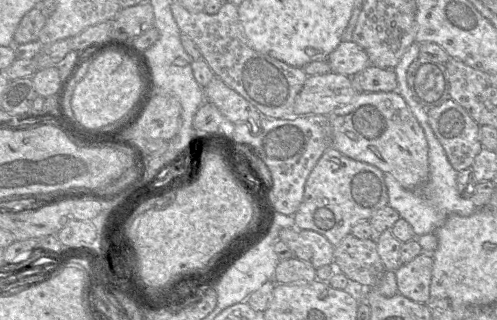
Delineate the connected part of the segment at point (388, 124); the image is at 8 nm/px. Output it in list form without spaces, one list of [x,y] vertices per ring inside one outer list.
[[[397,91],[359,93],[347,105],[336,109],[328,116],[332,128],[332,146],[345,156],[374,165],[385,174],[391,174],[408,190],[417,190],[428,180],[429,146],[425,132]]]

